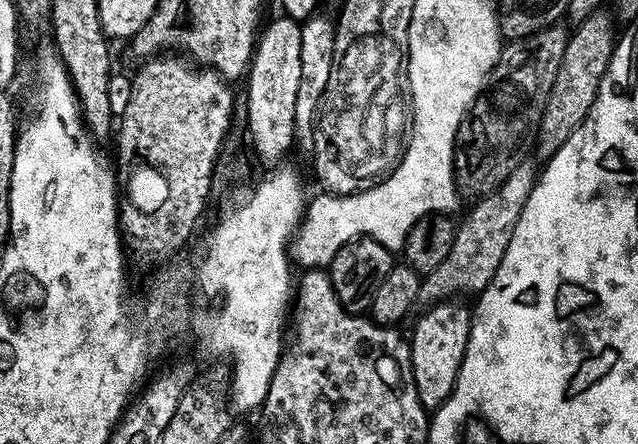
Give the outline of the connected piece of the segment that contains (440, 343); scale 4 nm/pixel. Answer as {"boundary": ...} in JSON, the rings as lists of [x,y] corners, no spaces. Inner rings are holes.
{"boundary":[[[442,301],[424,308],[425,312],[417,319],[413,327],[413,335],[409,339],[409,352],[411,353],[411,365],[415,377],[415,389],[419,393],[419,401],[426,412],[432,413],[451,397],[451,393],[457,384],[461,362],[467,349],[467,337],[469,336],[469,325],[471,322],[471,311],[464,307],[461,301]]]}

